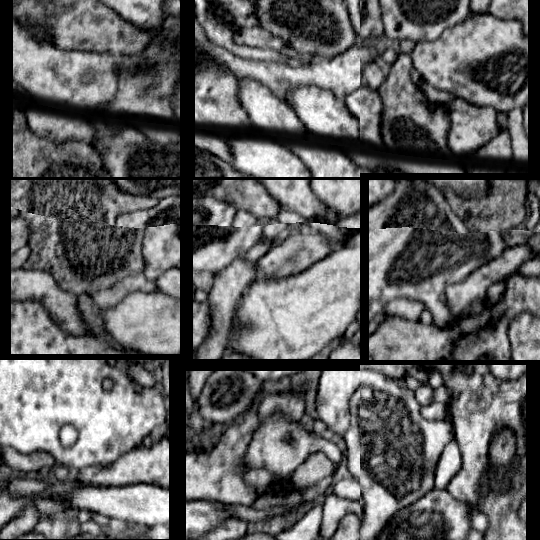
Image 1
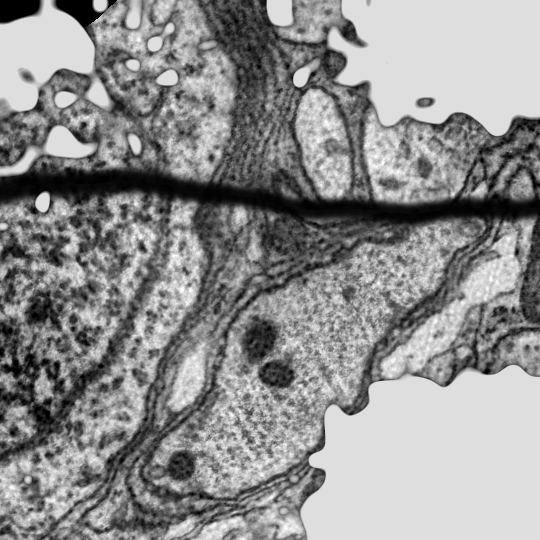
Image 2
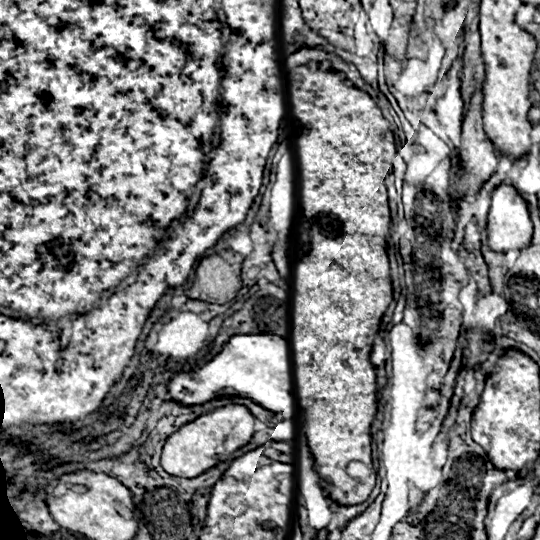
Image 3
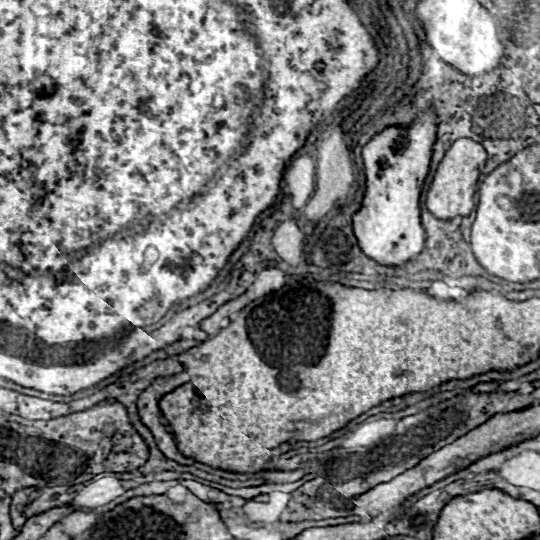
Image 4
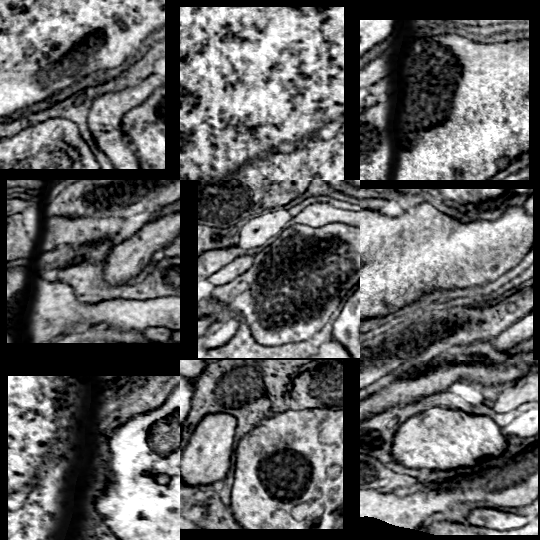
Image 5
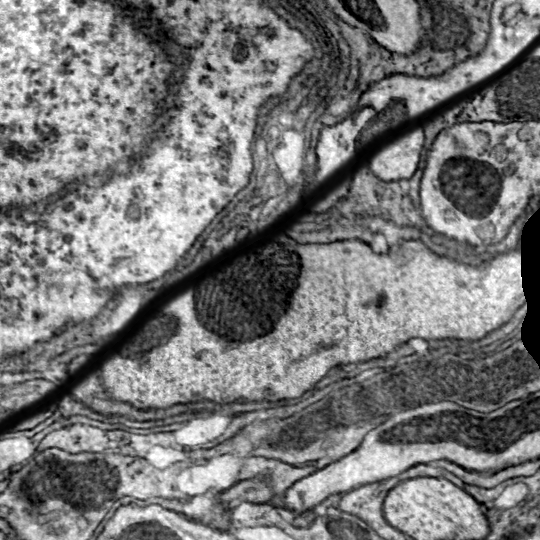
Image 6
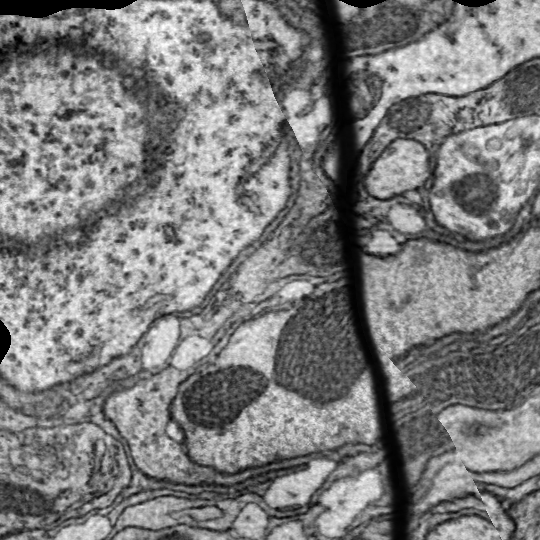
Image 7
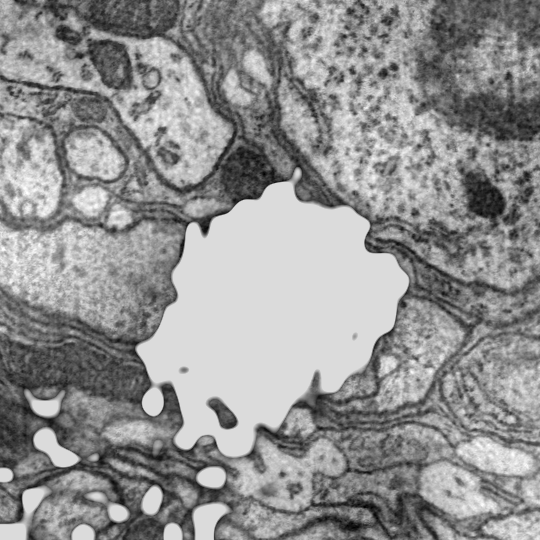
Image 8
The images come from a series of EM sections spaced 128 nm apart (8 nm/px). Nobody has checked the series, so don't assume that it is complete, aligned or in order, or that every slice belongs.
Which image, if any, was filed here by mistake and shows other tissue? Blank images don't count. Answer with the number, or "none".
1

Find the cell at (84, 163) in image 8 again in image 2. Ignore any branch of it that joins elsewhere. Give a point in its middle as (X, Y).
(325, 143)

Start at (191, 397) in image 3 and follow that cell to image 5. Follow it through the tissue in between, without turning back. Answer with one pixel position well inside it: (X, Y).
(158, 467)

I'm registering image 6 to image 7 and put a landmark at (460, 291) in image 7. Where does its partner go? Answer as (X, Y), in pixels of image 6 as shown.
(449, 290)

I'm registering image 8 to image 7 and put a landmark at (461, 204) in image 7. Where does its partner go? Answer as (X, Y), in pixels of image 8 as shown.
(44, 194)

